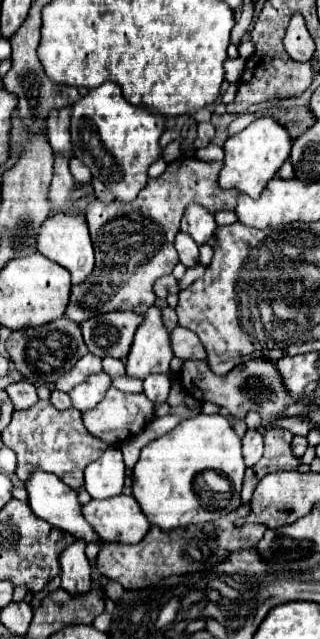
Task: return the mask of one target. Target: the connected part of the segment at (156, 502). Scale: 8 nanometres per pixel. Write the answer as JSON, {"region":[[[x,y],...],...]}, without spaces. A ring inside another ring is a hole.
{"region":[[[200,413],[196,417],[184,419],[168,435],[148,443],[142,449],[140,459],[134,467],[132,495],[138,499],[138,505],[146,519],[162,531],[170,531],[188,523],[212,521],[220,515],[216,511],[204,509],[192,491],[194,475],[206,469],[214,469],[226,475],[233,482],[234,491],[240,493],[246,471],[242,459],[242,445],[240,437],[234,433],[228,419],[222,415]]]}

